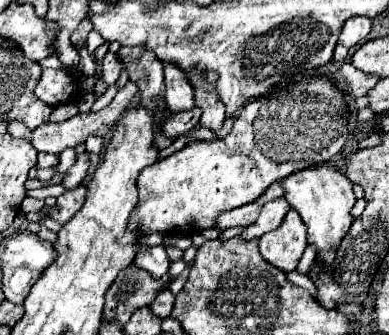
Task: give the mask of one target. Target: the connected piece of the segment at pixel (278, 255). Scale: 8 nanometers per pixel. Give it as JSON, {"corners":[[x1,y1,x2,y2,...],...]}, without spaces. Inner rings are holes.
{"corners":[[289,210,285,222,275,232,267,232,259,238,259,252,263,260,283,272,297,268,305,246,307,230,295,210]]}

